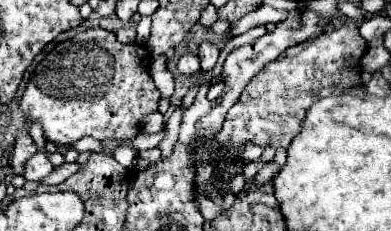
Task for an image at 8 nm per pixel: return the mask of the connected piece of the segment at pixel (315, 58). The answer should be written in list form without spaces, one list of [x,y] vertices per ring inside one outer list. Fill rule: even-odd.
[[[350,22],[338,28],[338,40],[336,30],[324,32],[312,40],[288,48],[284,54],[280,54],[274,62],[268,62],[244,88],[238,102],[230,108],[230,112],[224,118],[222,130],[214,136],[204,140],[194,150],[194,198],[198,196],[212,196],[212,190],[226,196],[228,180],[232,176],[226,174],[226,168],[242,166],[242,150],[244,146],[258,144],[262,148],[288,148],[290,140],[300,132],[302,118],[306,116],[306,110],[312,102],[324,98],[324,90],[336,92],[336,94],[352,94],[352,96],[364,96],[366,86],[362,82],[362,76],[358,72],[352,72],[354,68],[360,68],[360,60],[368,50],[368,44],[358,34],[358,28]],[[356,30],[356,34],[352,32]],[[350,70],[348,74],[336,74]]]

